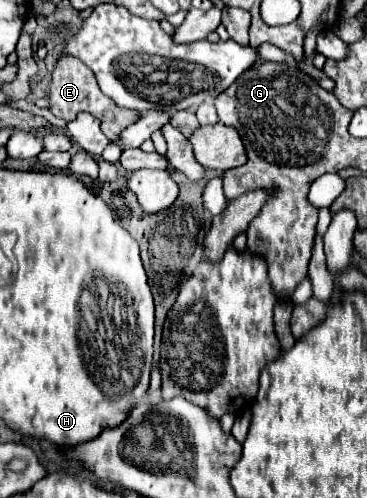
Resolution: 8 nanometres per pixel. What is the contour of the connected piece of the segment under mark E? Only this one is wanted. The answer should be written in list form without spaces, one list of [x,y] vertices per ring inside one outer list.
[[[61,55],[59,61],[55,63],[55,69],[51,73],[51,81],[47,85],[47,97],[49,101],[49,111],[63,119],[63,121],[73,121],[77,119],[77,115],[81,111],[89,111],[91,115],[97,115],[97,119],[101,121],[101,131],[107,135],[109,141],[119,141],[121,131],[125,127],[129,127],[131,123],[137,123],[141,119],[139,111],[129,111],[123,107],[117,107],[99,87],[97,87],[97,79],[93,79],[93,73],[89,71],[89,67],[85,67],[85,63],[81,63],[79,59],[69,59],[69,55]]]

